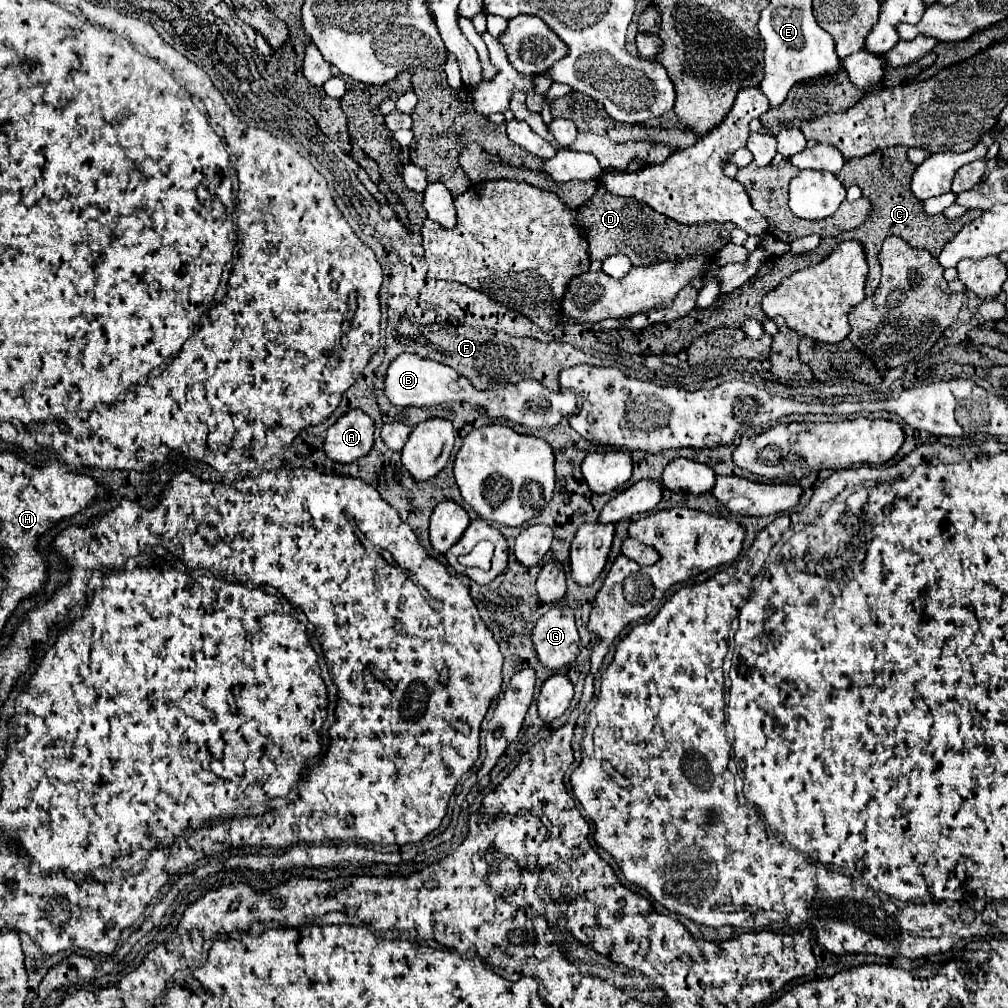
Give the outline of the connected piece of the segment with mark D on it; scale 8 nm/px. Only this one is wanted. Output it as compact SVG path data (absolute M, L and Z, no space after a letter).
M597 180L597 192L577 210L577 226L583 230L587 240L587 252L591 260L603 262L613 254L625 254L633 262L633 266L651 266L661 260L681 260L691 254L705 254L715 260L717 252L729 242L731 224L697 224L687 226L665 218L659 212L653 212L647 204L639 200L629 200L621 196L613 196L605 190L601 180Z

